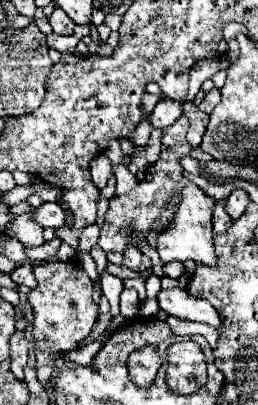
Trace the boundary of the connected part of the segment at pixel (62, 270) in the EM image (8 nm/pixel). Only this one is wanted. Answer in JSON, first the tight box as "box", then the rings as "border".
{"box":[28,260,94,386],"border":[[[78,260],[72,262],[42,262],[34,266],[38,286],[28,292],[28,304],[34,312],[34,344],[36,344],[36,374],[38,380],[48,386],[54,378],[54,362],[58,352],[70,352],[90,334],[94,326],[94,308],[92,300],[92,280],[84,272]]]}

